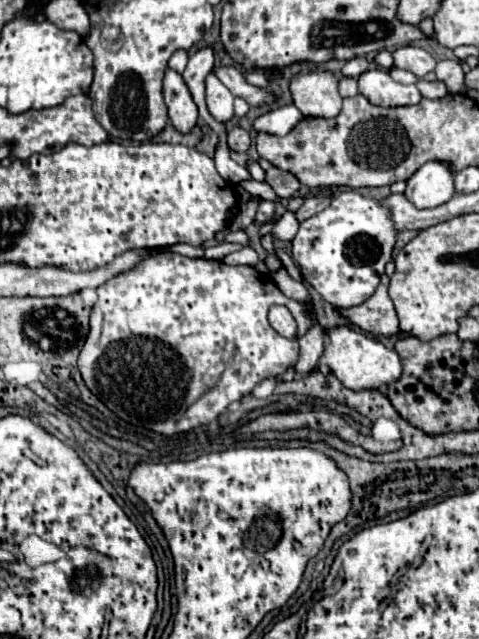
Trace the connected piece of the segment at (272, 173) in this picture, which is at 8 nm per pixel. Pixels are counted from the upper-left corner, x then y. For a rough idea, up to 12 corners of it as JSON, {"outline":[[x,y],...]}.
{"outline":[[276,166],[266,170],[266,182],[280,198],[300,188],[294,174]]}

